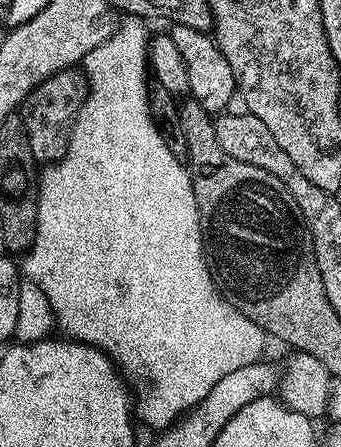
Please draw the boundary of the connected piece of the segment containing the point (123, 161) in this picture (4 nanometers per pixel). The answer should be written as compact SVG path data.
M126 18L115 27L114 33L108 37L103 44L96 46L96 50L92 50L87 56L82 59L80 65L81 71L86 77L88 85L88 91L86 93L86 101L82 104L82 109L78 111L78 116L74 120L74 127L70 129L70 141L66 147L65 154L62 155L61 160L55 161L54 166L46 166L41 169L40 179L37 181L37 194L36 203L38 205L38 215L34 217L34 239L30 241L28 247L25 249L24 255L20 260L20 268L27 277L32 278L35 283L41 286L44 290L44 294L48 296L48 303L54 312L54 323L59 329L63 328L65 335L72 340L79 340L81 344L87 344L93 348L99 348L100 351L109 356L114 361L115 365L131 381L134 380L147 380L148 383L142 388L142 397L137 397L136 400L136 416L139 421L142 420L150 428L158 428L157 430L165 430L170 428L183 414L195 408L200 402L204 402L204 398L208 398L208 394L212 391L212 386L216 386L216 382L220 382L220 378L226 377L228 374L232 374L232 370L240 370L240 366L248 366L249 364L259 363L260 357L258 356L262 352L262 347L265 346L266 340L268 341L267 333L262 331L260 326L256 326L256 322L252 322L248 319L245 314L236 308L236 306L229 303L229 301L223 299L221 292L218 291L217 286L214 284L214 280L210 276L210 270L207 267L206 257L204 255L204 233L202 230L202 220L198 217L198 207L196 206L196 194L192 190L192 182L190 181L190 173L187 165L183 163L181 159L174 157L170 150L164 144L164 138L161 137L161 130L153 122L153 118L150 115L150 91L151 85L148 83L148 53L150 50L150 41L152 39L151 33L146 33L147 26L141 19Z

